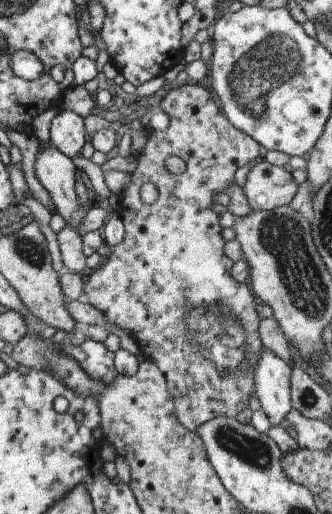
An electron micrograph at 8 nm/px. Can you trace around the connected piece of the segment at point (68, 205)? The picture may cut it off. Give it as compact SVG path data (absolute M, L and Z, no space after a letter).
M50 142L42 152L37 152L35 159L34 174L48 192L54 212L62 217L68 228L76 230L88 212L86 205L81 205L74 194L74 172L77 168L70 158L56 150Z

